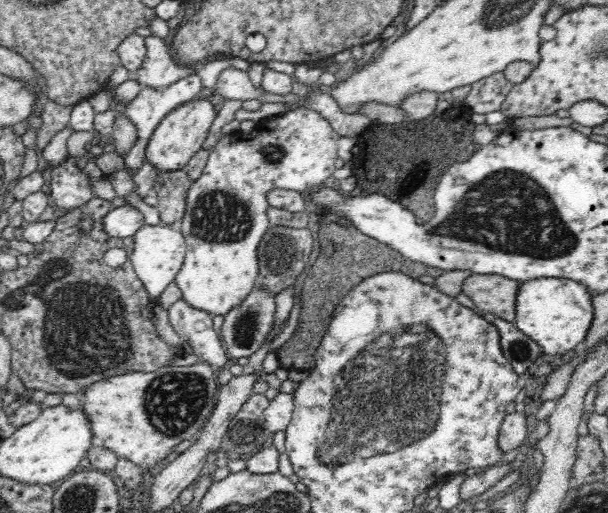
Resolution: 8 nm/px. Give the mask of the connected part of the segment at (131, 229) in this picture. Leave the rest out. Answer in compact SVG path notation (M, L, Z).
M116 204L103 217L104 231L111 237L116 238L129 240L139 228L145 225L142 212L128 204L124 206Z

